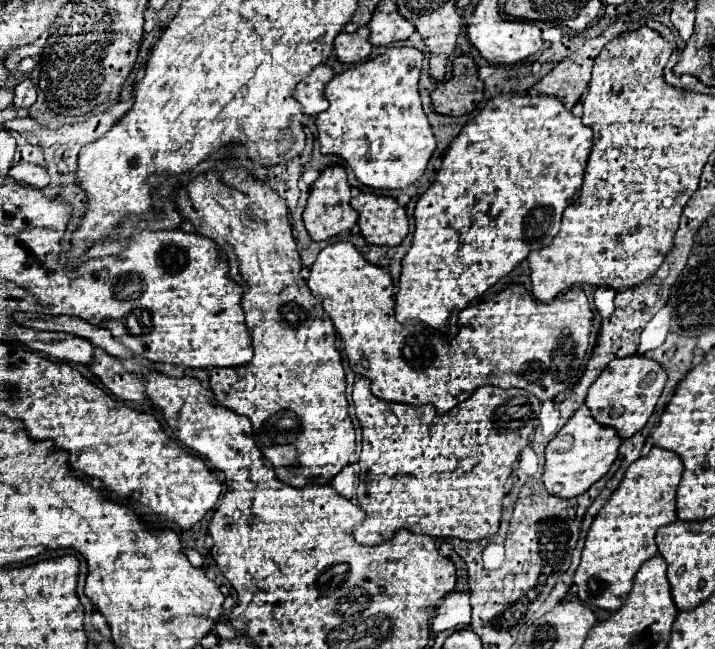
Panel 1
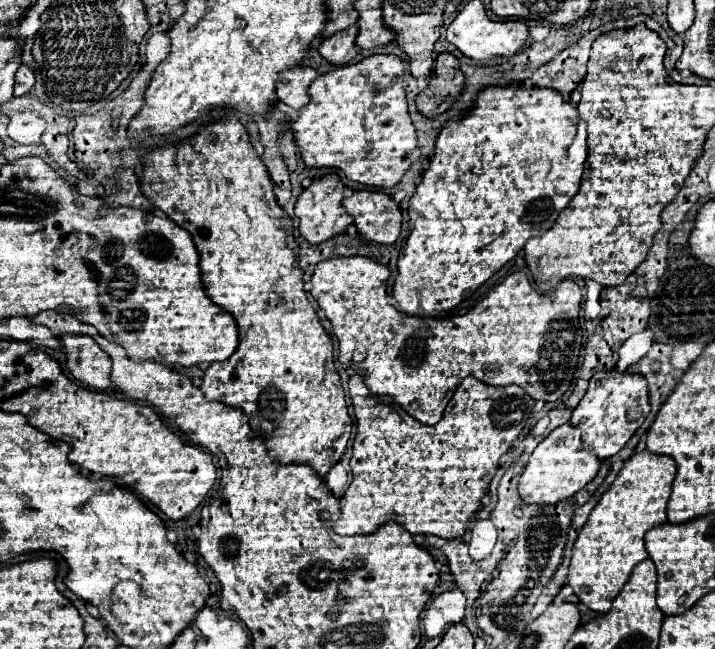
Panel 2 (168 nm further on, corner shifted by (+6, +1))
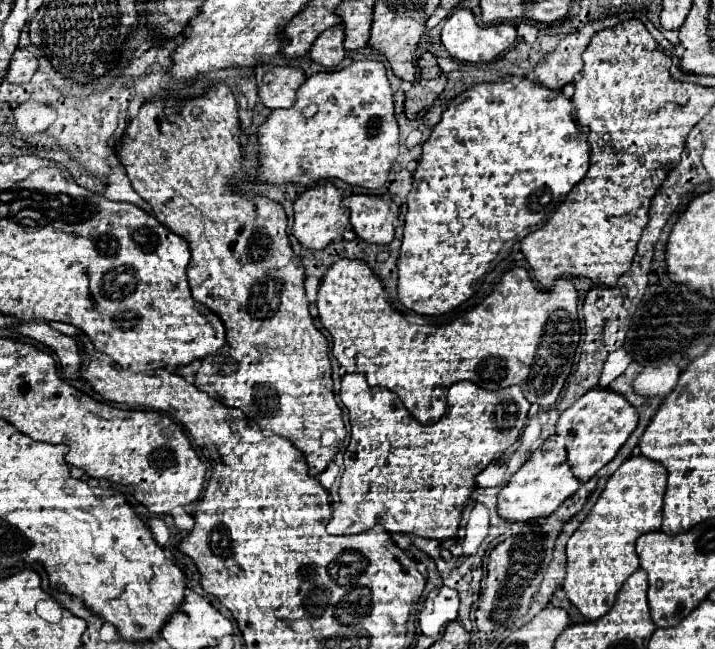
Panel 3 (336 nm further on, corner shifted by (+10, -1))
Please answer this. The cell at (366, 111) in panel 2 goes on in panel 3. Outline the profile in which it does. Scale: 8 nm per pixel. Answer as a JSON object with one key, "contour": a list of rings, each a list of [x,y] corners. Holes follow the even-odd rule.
{"contour":[[[359,60],[351,66],[335,72],[317,72],[309,76],[297,90],[297,100],[291,108],[271,110],[267,120],[257,130],[259,144],[259,168],[255,182],[265,184],[303,184],[313,186],[323,180],[339,178],[347,184],[361,188],[381,188],[391,172],[391,166],[399,154],[399,126],[393,114],[393,90],[387,80],[387,70],[381,62]],[[317,104],[317,112],[311,118],[303,116],[303,108]]]}

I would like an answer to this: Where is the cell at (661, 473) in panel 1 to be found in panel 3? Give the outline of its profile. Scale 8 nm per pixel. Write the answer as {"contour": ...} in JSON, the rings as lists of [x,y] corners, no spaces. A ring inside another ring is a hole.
{"contour":[[[645,456],[625,460],[607,480],[597,504],[567,542],[567,576],[563,590],[571,604],[589,620],[607,614],[623,582],[639,568],[635,540],[651,530],[661,530],[661,508],[667,488],[667,470]]]}

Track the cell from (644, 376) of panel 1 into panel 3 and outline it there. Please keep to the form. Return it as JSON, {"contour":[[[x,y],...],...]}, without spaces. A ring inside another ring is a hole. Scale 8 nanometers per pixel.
{"contour":[[[593,388],[575,400],[557,420],[557,436],[563,438],[567,450],[567,464],[579,482],[591,480],[607,462],[611,462],[617,450],[627,442],[639,422],[637,410],[619,394],[611,390]]]}

